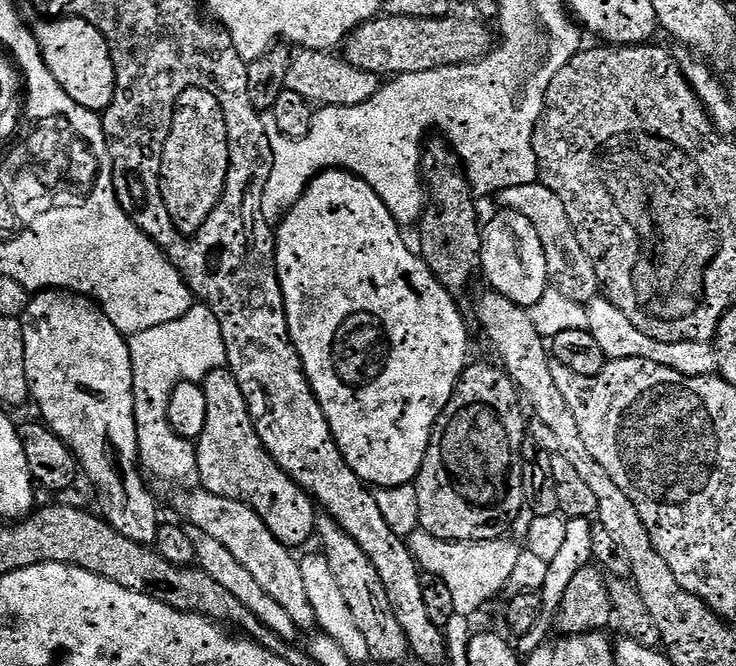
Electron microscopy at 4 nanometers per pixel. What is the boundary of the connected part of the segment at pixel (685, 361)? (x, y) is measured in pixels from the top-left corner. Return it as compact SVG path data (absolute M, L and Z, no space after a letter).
M597 296L589 301L588 327L591 335L596 338L596 342L607 359L621 360L622 358L644 357L650 361L656 361L662 366L670 366L687 376L711 376L718 368L718 353L711 343L702 342L658 342L648 336L647 332L640 331L626 314L618 310L607 297Z

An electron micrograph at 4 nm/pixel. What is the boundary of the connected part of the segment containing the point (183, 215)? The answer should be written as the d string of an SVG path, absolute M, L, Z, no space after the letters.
M204 89L186 90L176 103L174 122L162 154L160 176L162 198L181 232L196 234L210 220L223 198L229 166L230 145L224 107Z

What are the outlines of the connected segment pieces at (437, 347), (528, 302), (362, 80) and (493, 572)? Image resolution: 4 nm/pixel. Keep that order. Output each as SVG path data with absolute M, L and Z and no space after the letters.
M329 170L319 172L308 183L308 189L293 208L288 209L275 229L276 234L276 273L282 286L284 305L286 306L286 322L290 326L290 338L300 355L306 378L322 406L322 414L326 414L326 422L330 422L330 430L338 442L338 450L342 450L342 458L358 474L358 478L373 489L393 488L415 481L420 472L422 462L426 458L428 443L432 437L434 426L442 414L442 410L450 402L456 383L469 363L468 328L464 325L464 316L456 305L457 297L442 286L436 275L426 266L426 262L415 251L408 249L404 241L401 225L386 210L386 202L378 198L375 190L353 172Z
M501 209L497 213L489 223L485 223L482 230L484 242L481 271L495 291L510 298L516 305L529 309L550 287L545 248L530 218L512 209Z
M309 48L297 51L293 55L286 82L287 91L302 94L302 98L306 98L313 106L326 108L358 106L374 98L374 94L378 94L378 90L382 87L381 77L375 72L362 70L332 52L319 52Z
M419 528L406 538L406 543L423 573L444 579L451 590L455 614L472 618L507 584L520 564L520 548L508 539L503 536L494 540L444 540Z

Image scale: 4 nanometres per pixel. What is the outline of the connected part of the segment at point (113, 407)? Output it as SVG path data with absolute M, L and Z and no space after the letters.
M45 290L35 293L32 301L26 306L22 323L25 338L26 378L29 379L31 399L34 404L36 400L37 406L40 407L39 419L47 424L54 434L58 434L58 438L62 438L68 443L68 447L76 455L83 475L85 477L88 475L92 479L93 486L100 491L100 500L104 503L102 515L108 521L108 524L114 526L114 530L118 530L118 534L126 534L126 538L130 538L134 542L149 546L155 545L162 517L160 517L159 510L156 509L156 500L152 497L152 492L148 489L147 482L144 481L145 473L142 471L140 462L138 430L134 422L134 374L132 373L132 363L130 362L130 350L128 349L128 342L124 333L118 330L118 326L114 326L114 322L110 322L110 318L95 300L79 295L72 290Z

